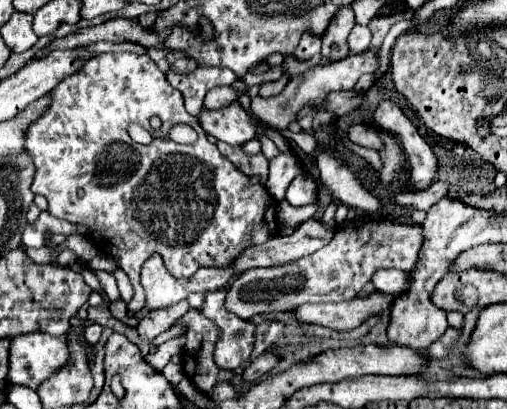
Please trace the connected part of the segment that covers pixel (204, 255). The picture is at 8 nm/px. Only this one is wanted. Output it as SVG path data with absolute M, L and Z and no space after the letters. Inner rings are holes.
M110 52L110 54L100 54L96 58L92 58L88 64L84 64L82 70L78 70L76 74L68 76L64 82L60 82L56 86L56 90L50 92L52 94L52 106L48 110L48 114L44 114L44 118L40 118L40 122L34 122L32 124L32 130L28 130L28 138L26 138L26 150L32 154L34 158L34 164L36 164L36 178L34 178L34 184L32 184L32 190L36 194L42 194L46 200L48 200L48 212L54 216L54 218L62 218L62 220L68 220L72 224L86 224L88 226L88 236L94 240L94 244L100 248L100 252L112 256L116 260L116 264L130 276L130 282L134 286L134 298L128 302L128 308L132 312L138 312L140 308L146 306L146 294L144 294L144 288L140 284L140 268L142 264L152 256L152 254L160 254L162 260L164 260L164 266L168 268L168 272L174 276L174 278L188 278L192 276L200 266L228 266L228 262L232 262L232 258L236 258L236 254L240 254L240 250L244 250L244 246L250 246L252 242L254 244L260 244L260 242L266 242L268 238L274 236L276 232L276 204L274 204L274 198L266 192L266 188L262 184L252 184L250 182L250 176L246 176L244 172L240 172L228 158L224 158L218 148L214 144L208 142L204 130L200 130L200 124L196 122L196 118L192 114L186 112L184 108L184 100L182 100L182 94L172 88L166 80L166 76L162 74L162 70L152 62L150 56L140 56L140 54L132 54L132 52ZM152 116L158 116L162 120L162 126L160 130L152 130L150 128L150 118ZM128 124L140 124L144 126L150 134L152 134L152 142L148 146L142 146L142 144L136 144L126 128ZM176 124L190 124L196 132L198 132L198 140L194 144L176 144L168 138L168 132L172 126Z

